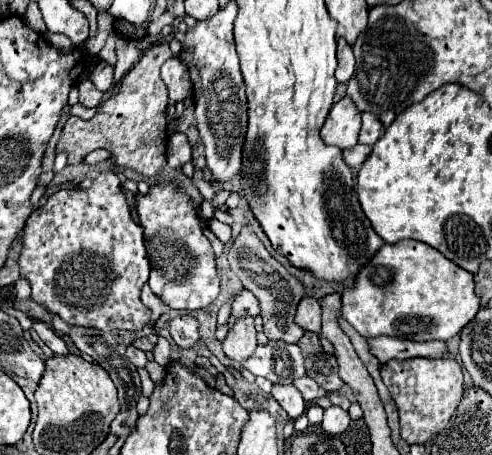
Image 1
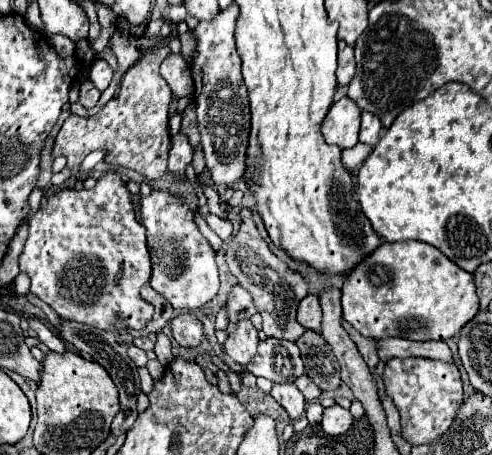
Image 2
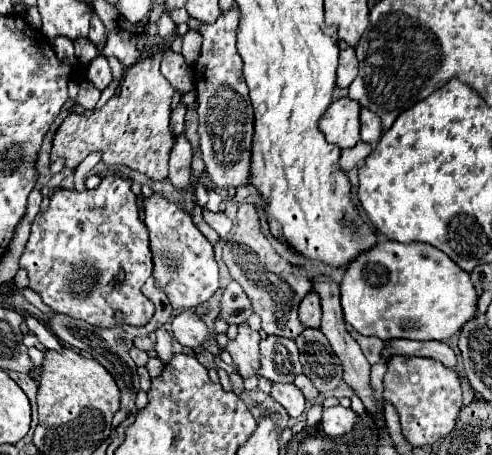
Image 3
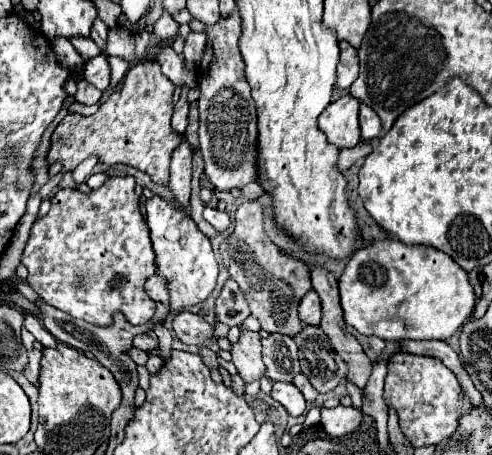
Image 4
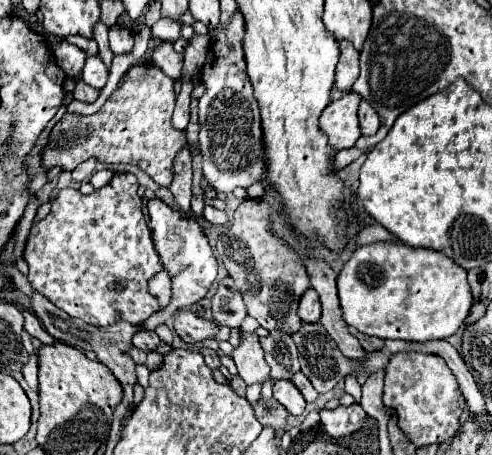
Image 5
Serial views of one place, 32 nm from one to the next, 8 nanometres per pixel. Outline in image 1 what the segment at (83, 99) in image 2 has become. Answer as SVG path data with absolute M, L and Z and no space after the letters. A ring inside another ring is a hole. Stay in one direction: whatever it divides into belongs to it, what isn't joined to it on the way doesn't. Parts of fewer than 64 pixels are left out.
M90 80L80 82L78 90L80 90L80 104L82 106L86 106L86 108L96 108L98 106L98 102L102 98L102 92L96 90L96 86Z

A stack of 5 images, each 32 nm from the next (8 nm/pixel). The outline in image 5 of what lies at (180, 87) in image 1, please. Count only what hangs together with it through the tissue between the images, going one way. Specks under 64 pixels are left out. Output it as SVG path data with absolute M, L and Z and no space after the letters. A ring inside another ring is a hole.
M162 42L154 48L152 64L160 66L160 70L172 80L178 80L182 76L182 54L174 50L172 42Z

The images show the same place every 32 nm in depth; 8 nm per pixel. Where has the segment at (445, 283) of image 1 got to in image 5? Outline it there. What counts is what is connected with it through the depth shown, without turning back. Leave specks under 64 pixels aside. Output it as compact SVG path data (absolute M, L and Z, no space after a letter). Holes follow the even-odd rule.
M376 242L356 248L338 274L338 298L346 324L368 336L414 342L452 336L472 306L464 268L444 254L400 242Z

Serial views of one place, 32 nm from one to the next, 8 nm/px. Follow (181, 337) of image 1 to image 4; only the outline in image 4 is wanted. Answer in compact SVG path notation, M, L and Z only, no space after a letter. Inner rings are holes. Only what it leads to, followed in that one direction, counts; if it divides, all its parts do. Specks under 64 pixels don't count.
M187 310L176 312L172 320L172 330L184 344L196 344L196 346L214 336L212 324L208 324L201 316Z

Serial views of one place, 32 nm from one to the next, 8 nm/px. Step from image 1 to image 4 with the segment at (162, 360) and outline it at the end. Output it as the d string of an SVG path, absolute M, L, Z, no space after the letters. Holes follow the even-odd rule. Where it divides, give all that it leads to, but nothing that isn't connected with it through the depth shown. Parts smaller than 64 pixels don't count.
M158 324L158 326L154 328L154 332L156 332L158 340L160 340L160 344L158 344L158 348L162 350L162 352L160 352L160 356L162 356L162 358L168 358L170 350L172 350L172 332L170 332L170 330L168 330L164 324Z

